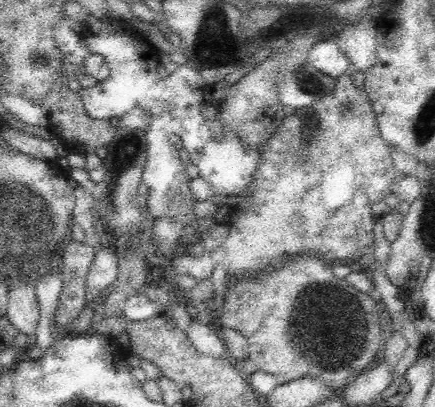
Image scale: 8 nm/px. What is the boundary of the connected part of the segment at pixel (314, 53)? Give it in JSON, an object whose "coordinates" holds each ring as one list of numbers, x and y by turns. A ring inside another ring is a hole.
{"coordinates":[[326,37,314,43,308,51,307,61,334,79,351,67,348,58,338,47,336,37]]}

